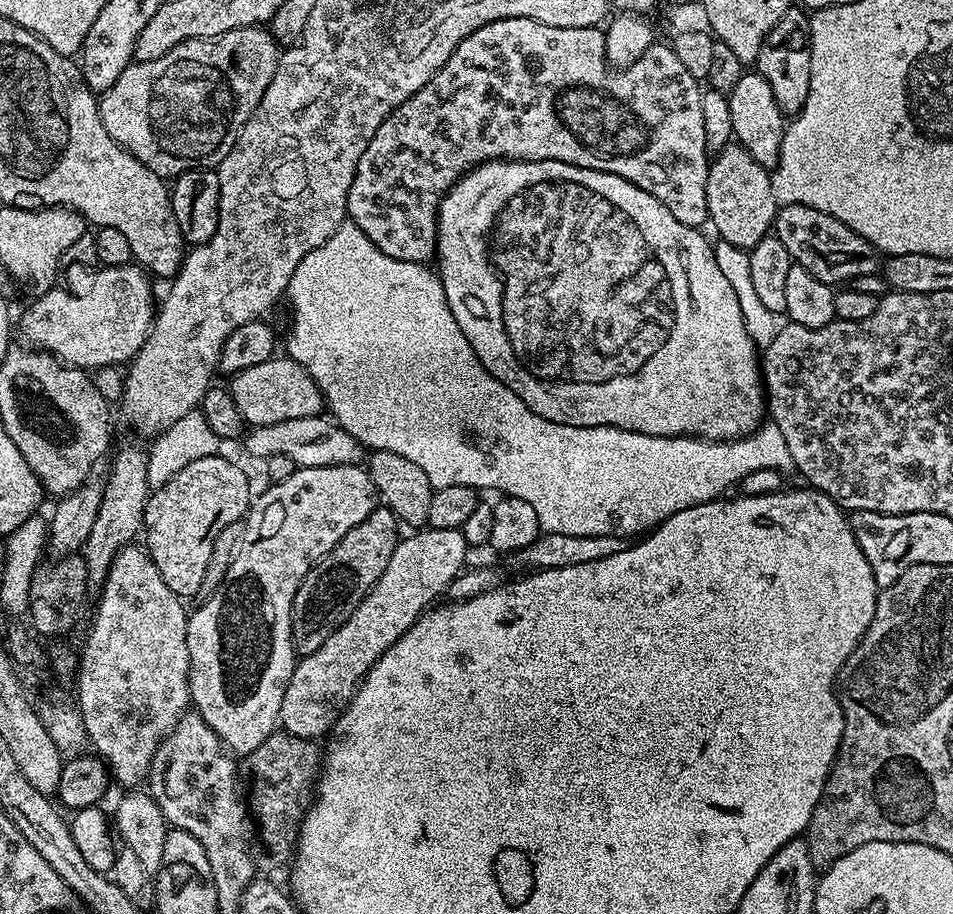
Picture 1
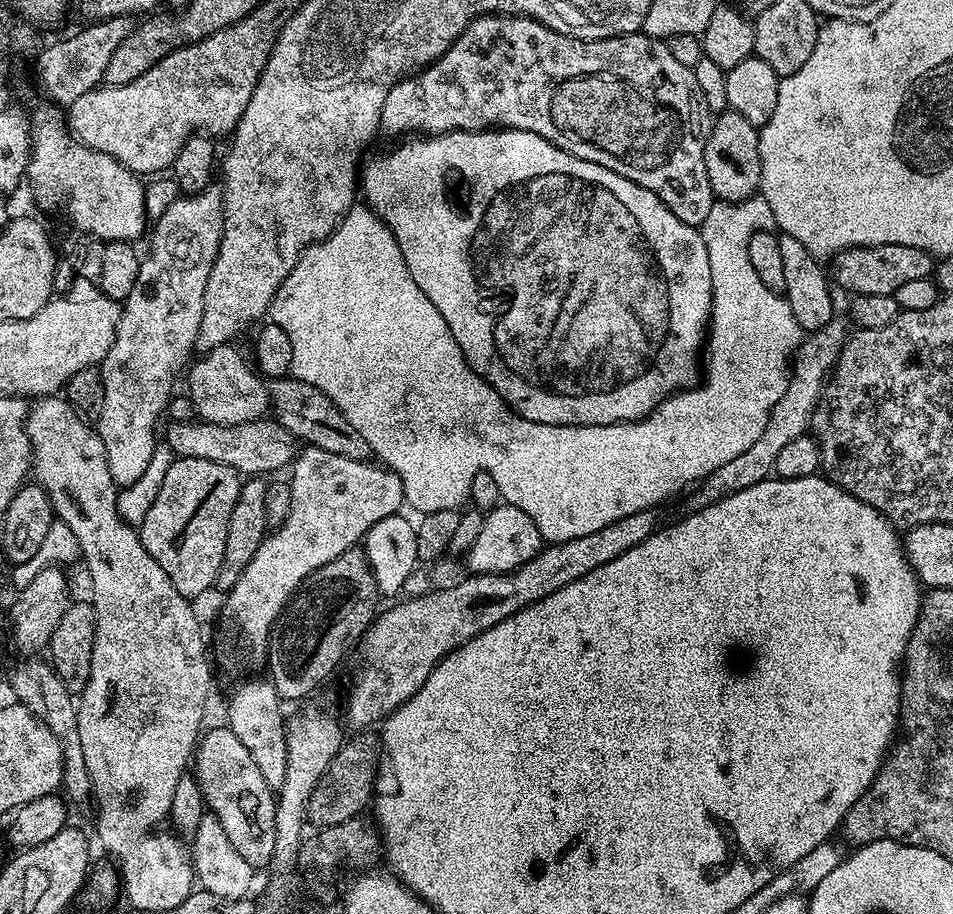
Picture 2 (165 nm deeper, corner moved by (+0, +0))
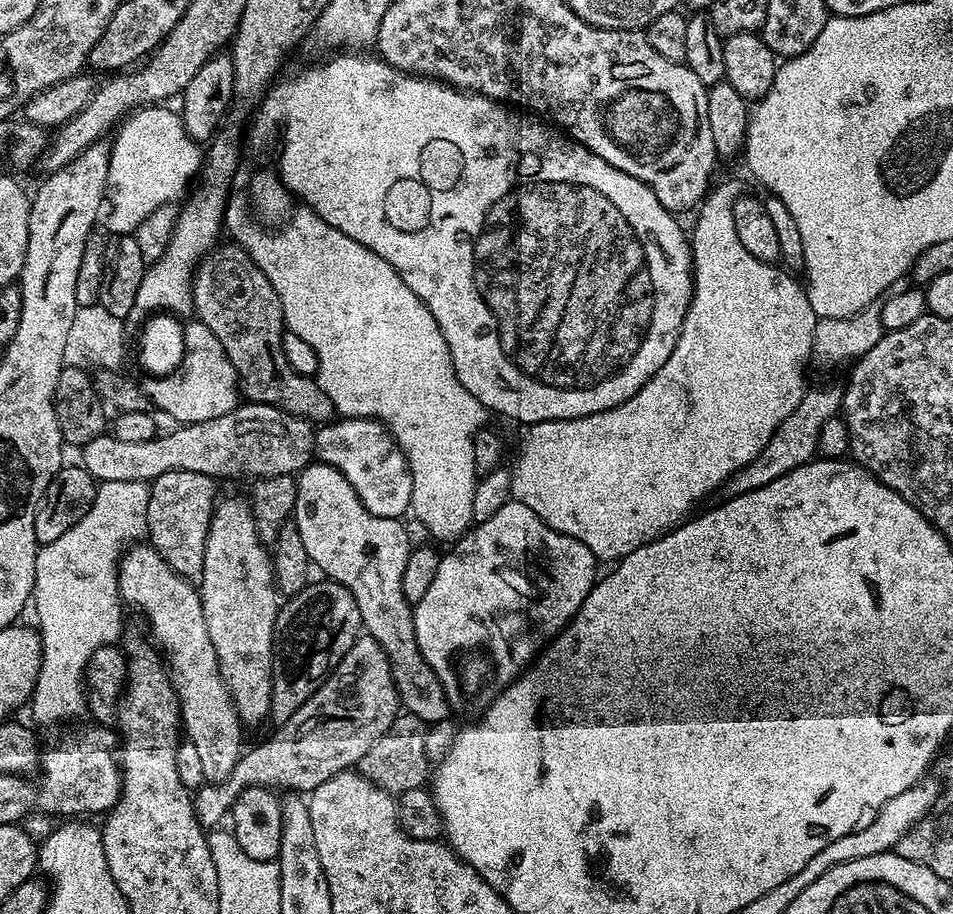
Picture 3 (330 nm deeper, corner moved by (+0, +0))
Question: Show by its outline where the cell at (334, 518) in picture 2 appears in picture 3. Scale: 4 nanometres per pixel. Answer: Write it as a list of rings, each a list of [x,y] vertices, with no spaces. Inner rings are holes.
[[[349,416],[347,418],[336,418],[331,422],[317,427],[315,459],[321,464],[329,464],[337,468],[350,482],[354,488],[354,494],[370,510],[370,514],[390,518],[395,520],[403,517],[403,512],[407,513],[412,506],[412,475],[410,466],[402,454],[402,450],[396,445],[396,438],[388,431],[387,424],[381,424],[380,421],[371,419],[367,416]]]

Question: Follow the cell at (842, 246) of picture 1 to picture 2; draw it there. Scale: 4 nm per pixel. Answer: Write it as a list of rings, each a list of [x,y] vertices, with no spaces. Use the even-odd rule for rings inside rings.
[[[877,244],[863,248],[846,248],[831,257],[830,276],[837,285],[848,291],[848,294],[865,296],[866,294],[886,294],[895,296],[898,286],[906,282],[915,282],[918,278],[929,278],[934,272],[934,257],[931,252],[918,250],[918,246],[902,246],[901,244]]]

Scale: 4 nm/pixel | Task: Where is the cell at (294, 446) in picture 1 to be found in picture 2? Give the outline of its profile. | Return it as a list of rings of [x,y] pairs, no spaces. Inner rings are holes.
[[[261,418],[241,424],[209,424],[194,419],[181,424],[172,422],[167,426],[166,443],[177,457],[206,458],[206,462],[222,462],[248,478],[268,474],[264,472],[276,472],[279,468],[287,469],[298,455],[296,437],[275,418]]]

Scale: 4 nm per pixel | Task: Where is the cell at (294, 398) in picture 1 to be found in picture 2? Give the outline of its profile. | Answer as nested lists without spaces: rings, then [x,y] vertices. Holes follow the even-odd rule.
[[[223,344],[207,349],[206,354],[201,356],[204,357],[200,361],[197,359],[186,372],[186,392],[192,397],[197,417],[201,421],[209,424],[241,424],[261,419],[269,411],[270,401],[265,377],[249,361],[249,365],[244,361],[243,354],[236,346]]]

